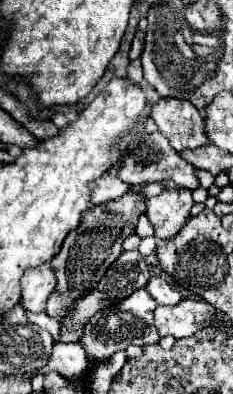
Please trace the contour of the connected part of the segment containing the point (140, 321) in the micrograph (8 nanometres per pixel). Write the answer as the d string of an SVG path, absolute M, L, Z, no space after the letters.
M135 290L129 298L125 298L125 302L117 302L117 306L111 306L109 310L101 310L101 314L97 318L93 318L93 322L89 322L89 326L85 326L85 334L81 338L81 346L85 348L89 360L101 362L103 358L125 350L131 344L137 346L147 346L147 344L157 344L159 342L159 332L153 326L153 310L157 308L157 302L149 296L147 290Z

